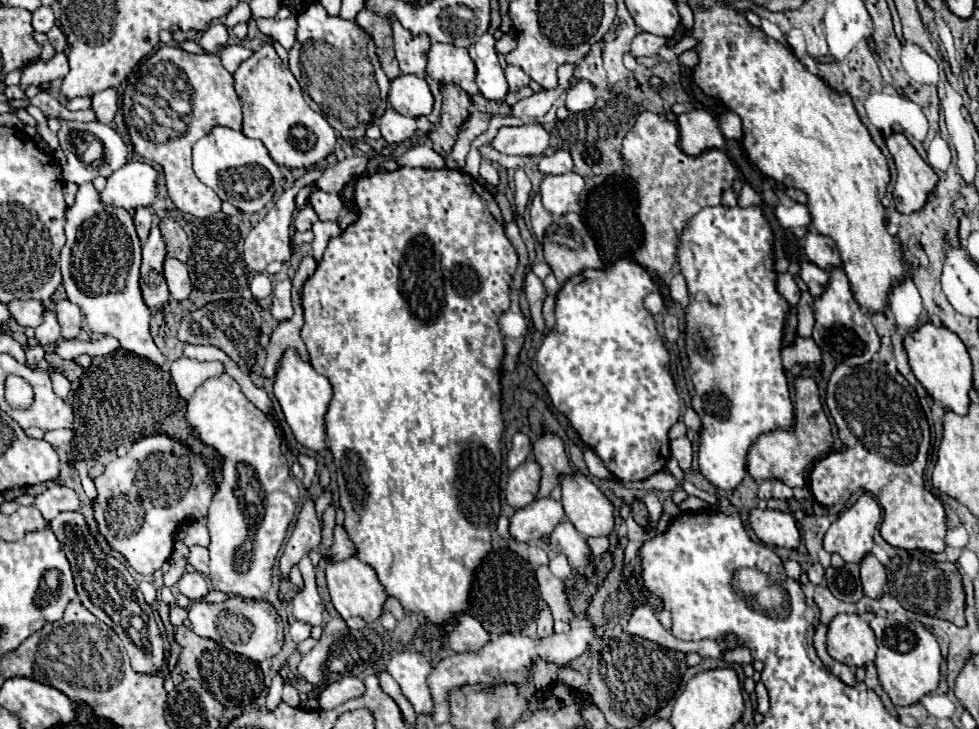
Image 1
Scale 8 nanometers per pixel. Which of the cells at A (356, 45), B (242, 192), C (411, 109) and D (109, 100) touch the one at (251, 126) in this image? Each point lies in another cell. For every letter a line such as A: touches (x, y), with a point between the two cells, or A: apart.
A: touches (309, 105)
B: touches (264, 146)
C: apart
D: apart

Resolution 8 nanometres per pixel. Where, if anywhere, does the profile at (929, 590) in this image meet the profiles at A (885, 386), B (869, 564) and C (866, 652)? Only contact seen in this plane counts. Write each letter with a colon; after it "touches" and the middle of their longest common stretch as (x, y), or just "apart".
A: touches (908, 550)
B: touches (886, 578)
C: apart

